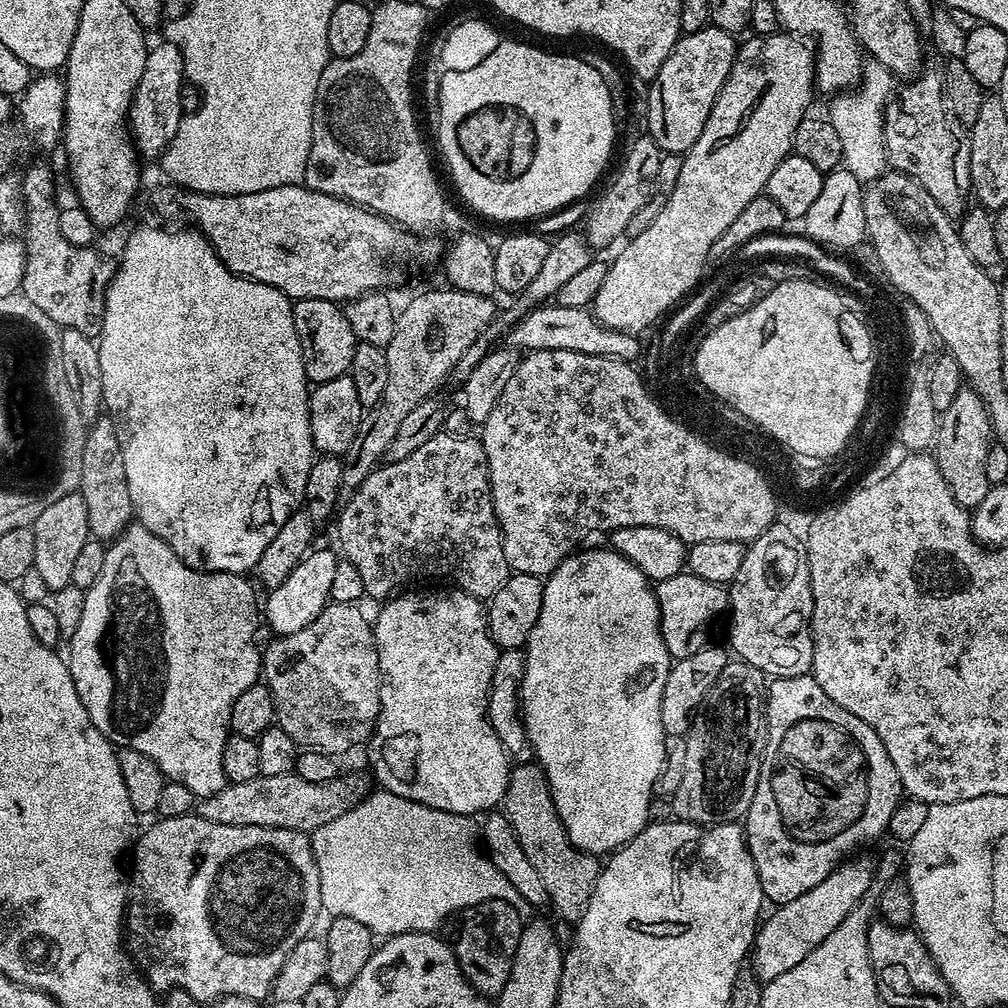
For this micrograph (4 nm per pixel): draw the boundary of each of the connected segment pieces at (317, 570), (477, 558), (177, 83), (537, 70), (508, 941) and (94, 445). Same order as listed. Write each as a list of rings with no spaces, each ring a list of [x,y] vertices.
[[[320,548],[317,552],[316,549],[309,551],[298,562],[298,566],[290,570],[286,582],[267,593],[268,601],[265,604],[263,601],[262,616],[263,619],[264,616],[268,619],[268,624],[276,631],[277,637],[298,634],[298,630],[310,626],[310,622],[314,622],[314,618],[318,618],[318,614],[322,614],[322,610],[330,603],[334,570],[338,561],[337,553],[333,552],[328,548]]]
[[[447,434],[430,438],[430,442],[418,446],[414,454],[381,463],[368,475],[366,482],[362,482],[362,486],[343,501],[335,521],[336,536],[340,539],[339,551],[343,559],[353,563],[358,570],[365,597],[373,596],[384,602],[397,595],[403,589],[400,587],[411,580],[441,576],[444,580],[453,580],[459,591],[487,602],[507,582],[510,569],[502,550],[502,534],[492,505],[486,454],[483,443],[472,439],[471,435]]]
[[[168,41],[152,44],[148,50],[146,66],[142,66],[142,78],[136,87],[132,105],[128,111],[130,136],[139,155],[159,158],[177,133],[183,120],[180,106],[181,88],[185,83],[184,59],[181,51]]]
[[[501,39],[500,44],[488,58],[473,66],[470,70],[441,71],[440,75],[440,121],[436,124],[436,136],[440,139],[440,152],[448,163],[448,172],[460,191],[460,196],[476,212],[489,216],[492,220],[532,220],[535,216],[544,216],[547,212],[556,212],[567,204],[584,196],[596,184],[596,179],[604,172],[608,159],[612,156],[612,143],[616,140],[618,118],[612,112],[610,90],[602,82],[602,74],[590,66],[587,59],[576,56],[559,56],[556,52],[543,52],[532,44],[523,44],[520,40]]]
[[[487,900],[457,912],[451,921],[452,929],[446,939],[452,946],[462,974],[469,984],[485,998],[499,996],[510,970],[514,966],[514,950],[518,950],[518,938],[522,927],[521,909],[501,900]]]
[[[110,418],[100,419],[93,419],[93,424],[84,434],[79,494],[86,502],[89,533],[101,542],[108,542],[133,523],[134,513],[130,486],[126,486],[126,465],[122,463],[122,446],[118,442],[116,424]]]

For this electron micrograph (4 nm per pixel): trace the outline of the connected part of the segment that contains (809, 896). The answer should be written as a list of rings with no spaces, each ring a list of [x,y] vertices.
[[[856,859],[845,860],[825,880],[818,882],[818,886],[806,890],[806,894],[798,894],[794,902],[781,904],[772,910],[776,912],[770,913],[769,916],[767,913],[763,917],[750,949],[750,968],[755,972],[757,980],[767,982],[778,978],[786,970],[793,969],[802,958],[824,942],[850,914],[850,910],[858,905],[859,899],[870,885],[874,864],[871,859],[869,861]]]

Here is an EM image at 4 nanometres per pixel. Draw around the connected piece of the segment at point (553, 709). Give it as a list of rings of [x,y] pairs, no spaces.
[[[608,546],[592,548],[589,552],[580,551],[573,551],[571,556],[561,560],[559,566],[544,580],[542,610],[538,614],[538,622],[534,630],[530,630],[530,638],[523,649],[524,681],[520,684],[520,714],[528,735],[528,743],[532,746],[535,763],[540,765],[544,777],[548,780],[548,789],[552,791],[556,813],[570,842],[581,852],[588,852],[600,858],[629,844],[650,823],[648,807],[651,806],[652,800],[654,801],[656,779],[660,777],[660,772],[664,769],[666,733],[660,721],[660,699],[664,693],[668,672],[674,661],[668,655],[666,642],[660,633],[660,611],[656,593],[639,566],[622,554],[613,552]]]

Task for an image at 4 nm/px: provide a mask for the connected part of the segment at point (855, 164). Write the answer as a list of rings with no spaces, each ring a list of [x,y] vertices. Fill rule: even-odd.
[[[868,58],[864,62],[864,75],[851,90],[845,90],[831,97],[832,105],[826,111],[826,118],[834,126],[838,139],[842,142],[843,167],[854,174],[861,182],[877,180],[889,171],[886,142],[884,141],[884,118],[893,95],[892,71],[882,62]]]

